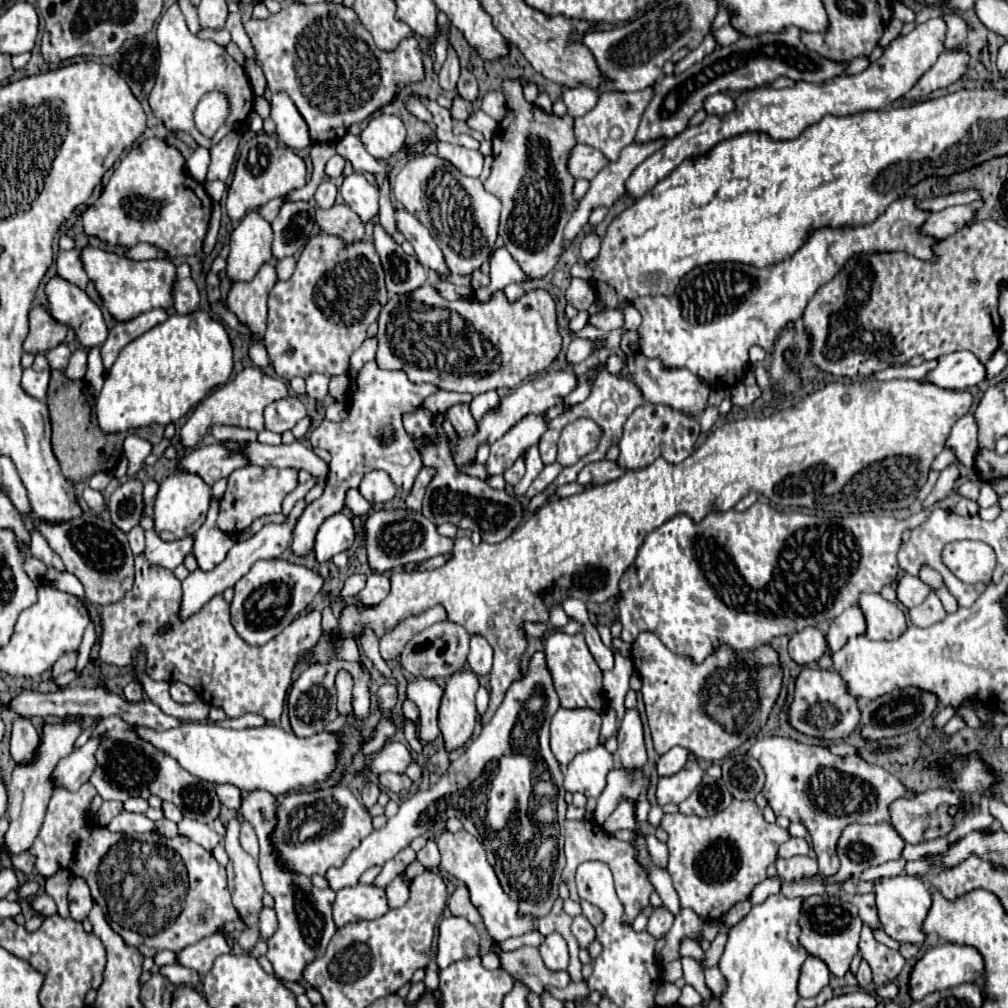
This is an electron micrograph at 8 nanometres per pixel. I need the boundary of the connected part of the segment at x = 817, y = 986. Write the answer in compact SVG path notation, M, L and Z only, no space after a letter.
M807 956L807 960L801 966L801 978L799 978L799 996L801 998L813 998L829 984L829 970L827 964L817 956Z

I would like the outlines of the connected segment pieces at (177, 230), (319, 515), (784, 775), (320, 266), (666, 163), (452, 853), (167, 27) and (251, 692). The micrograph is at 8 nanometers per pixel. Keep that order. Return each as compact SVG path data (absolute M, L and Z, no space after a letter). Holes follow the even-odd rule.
M163 138L143 140L139 146L131 148L129 154L119 162L109 184L103 188L103 194L97 198L93 206L83 212L83 230L87 236L95 236L109 246L135 246L139 242L147 242L157 250L167 252L169 258L179 256L197 256L203 250L203 238L211 220L211 200L207 198L207 206L197 194L197 188L203 188L195 178L189 176L183 154L167 144Z
M375 360L367 362L361 370L347 372L347 374L351 380L347 418L341 422L323 420L311 432L311 444L325 448L331 454L329 478L327 478L323 496L319 500L307 504L307 508L303 510L301 518L297 520L297 524L293 528L291 548L295 554L307 554L313 550L313 542L315 542L315 534L317 534L319 526L323 524L325 518L343 510L347 490L357 488L363 474L371 472L373 468L385 470L389 474L389 478L393 480L393 484L403 494L409 494L419 470L425 466L413 438L403 428L403 414L415 412L417 408L421 408L423 400L427 396L435 394L439 388L433 384L413 384L413 382L409 382L409 378L403 370L381 370ZM385 424L393 424L395 432L397 432L397 438L395 438L397 442L393 442L391 446L381 446L375 438L379 428Z
M759 738L749 748L749 756L759 760L765 770L767 780L763 796L773 812L807 826L813 840L813 850L817 854L819 872L825 876L833 876L839 870L837 842L849 824L889 822L889 806L899 798L909 800L917 794L885 768L871 766L857 754L841 758L823 746L807 746L791 738Z
M325 232L313 236L305 244L297 260L295 274L285 282L277 282L269 292L269 316L263 342L267 346L273 370L277 372L277 376L285 380L291 380L295 376L307 378L313 372L325 376L345 374L349 366L349 356L367 338L369 324L377 320L385 304L387 304L385 276L373 242L369 240L345 242L343 238Z
M935 18L915 26L909 34L897 36L877 58L859 74L841 74L821 84L797 82L791 88L755 88L743 92L735 100L735 110L725 116L707 116L707 120L699 126L689 126L675 138L671 138L661 150L649 156L643 164L635 168L635 174L627 180L627 194L633 198L641 198L647 190L651 190L659 180L667 178L683 160L705 154L715 144L729 140L747 132L765 132L771 140L793 140L811 124L817 124L825 116L849 116L867 110L885 110L897 98L907 94L915 82L935 64L937 56L943 52L945 42L945 22L943 18Z
M459 830L459 832L443 832L437 840L437 846L439 846L439 852L441 852L441 864L439 868L453 874L455 878L463 880L469 888L469 894L471 894L471 902L473 906L479 910L483 922L485 922L485 928L489 932L489 936L495 940L495 942L503 942L507 938L513 938L513 936L523 936L527 932L533 932L537 930L537 922L533 916L521 916L519 914L519 902L511 900L505 890L501 888L499 884L499 878L495 874L495 868L489 864L487 856L485 856L485 848L483 844L467 834L467 830Z
M173 4L161 16L161 22L157 24L157 42L159 42L159 68L157 69L155 86L149 94L149 106L153 110L153 116L159 118L167 130L189 132L195 138L195 142L199 146L205 146L205 148L219 142L231 130L241 128L245 118L249 116L253 94L251 94L251 84L245 76L245 70L225 52L225 48L215 44L215 42L201 40L201 38L193 36L189 32L189 28L185 24L185 16L181 14L177 4ZM211 90L227 92L229 102L231 102L231 110L229 110L225 124L215 132L215 136L207 138L195 128L193 112L195 112L199 100Z
M143 554L137 556L133 588L123 596L123 600L101 606L103 634L101 634L101 646L99 646L99 660L103 664L113 664L117 668L135 670L137 654L143 648L145 650L145 672L151 680L165 680L165 682L181 680L189 684L199 694L201 700L225 710L229 718L239 718L243 714L259 714L267 722L277 720L283 712L283 704L285 704L287 688L291 684L291 672L295 668L295 662L305 650L313 648L321 636L321 612L311 610L307 614L301 614L267 644L251 646L235 632L231 624L231 616L229 616L231 604L223 598L223 594L215 594L199 612L195 612L193 616L185 620L179 618L181 596L183 596L181 582L175 578L171 570L149 564Z

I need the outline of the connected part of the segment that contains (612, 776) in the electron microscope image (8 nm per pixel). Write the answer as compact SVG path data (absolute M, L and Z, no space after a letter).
M613 768L607 776L607 786L597 798L597 808L595 808L595 820L603 824L611 810L615 810L619 798L639 798L641 790L647 786L647 776L641 770L623 770L623 768Z

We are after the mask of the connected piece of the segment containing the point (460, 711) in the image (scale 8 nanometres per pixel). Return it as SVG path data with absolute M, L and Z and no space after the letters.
M461 670L449 676L439 708L439 728L445 738L447 750L461 748L473 734L477 722L475 692L479 688L477 676Z

